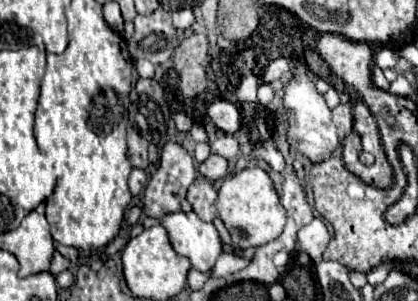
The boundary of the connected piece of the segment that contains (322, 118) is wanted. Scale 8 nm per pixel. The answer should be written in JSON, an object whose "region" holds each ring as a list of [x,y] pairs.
{"region":[[[295,75],[285,87],[283,101],[285,101],[287,113],[289,113],[289,143],[299,153],[309,157],[313,163],[321,163],[327,157],[331,157],[331,153],[339,145],[339,135],[337,135],[337,127],[335,127],[335,123],[331,119],[331,109],[327,107],[323,95],[317,93],[313,77]]]}

